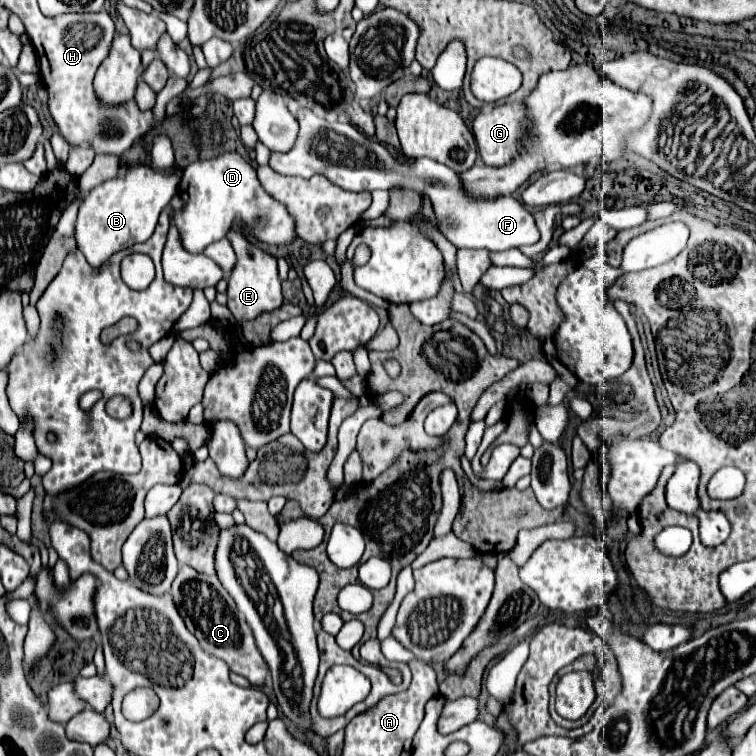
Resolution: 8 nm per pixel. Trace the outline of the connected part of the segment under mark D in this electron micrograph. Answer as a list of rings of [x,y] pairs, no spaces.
[[[236,151],[190,163],[184,169],[178,195],[184,197],[186,207],[174,221],[182,235],[182,243],[190,253],[204,253],[208,245],[224,239],[232,229],[242,229],[256,241],[278,249],[288,247],[298,239],[296,219],[288,213],[286,205],[264,191],[256,177],[256,167]]]

